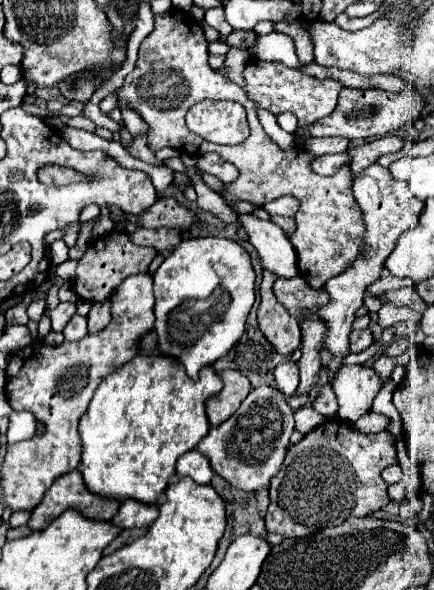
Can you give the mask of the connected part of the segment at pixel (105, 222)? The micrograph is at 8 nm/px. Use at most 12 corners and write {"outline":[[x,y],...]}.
{"outline":[[101,207],[99,224],[92,240],[107,236],[115,223],[109,219],[110,209]]}

